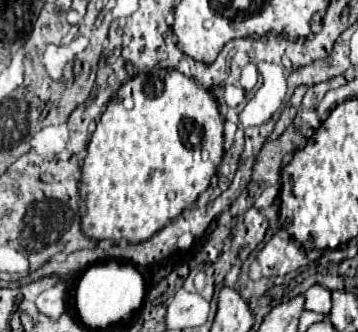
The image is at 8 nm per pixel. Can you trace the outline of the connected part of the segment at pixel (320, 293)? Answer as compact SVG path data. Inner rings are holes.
M312 286L312 288L304 294L304 298L306 298L304 308L328 316L328 314L330 314L330 308L332 308L330 296L332 296L330 290L326 290L324 286Z

